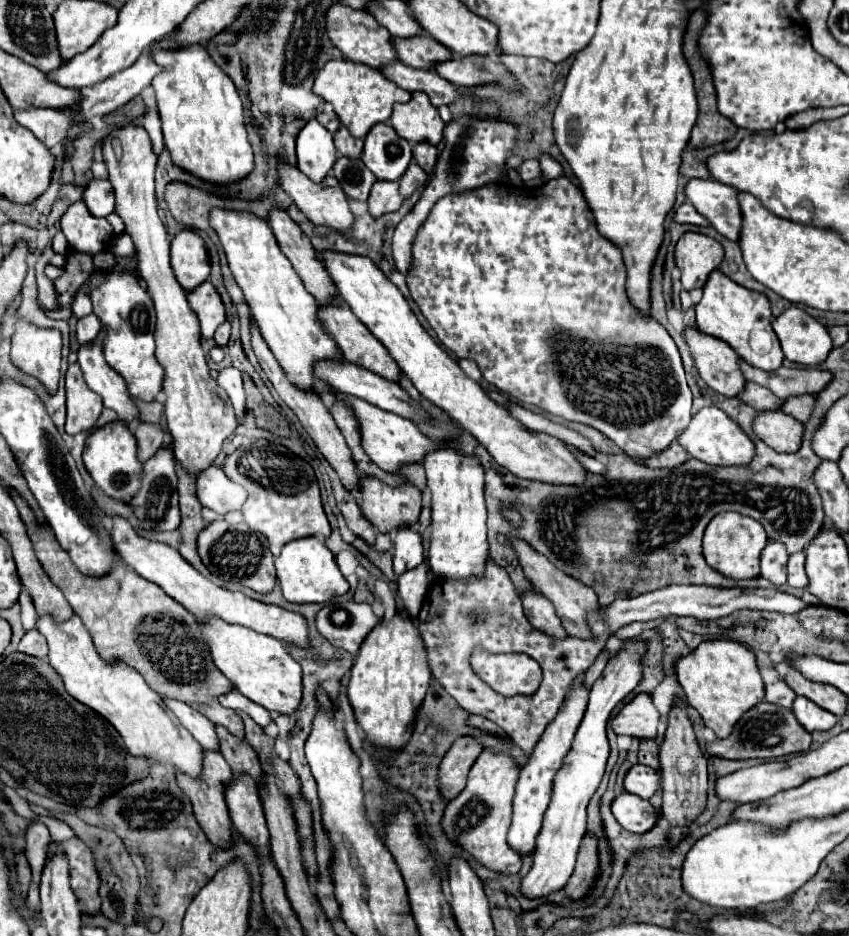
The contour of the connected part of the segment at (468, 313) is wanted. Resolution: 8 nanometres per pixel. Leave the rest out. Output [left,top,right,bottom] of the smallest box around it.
[407,176,691,460]

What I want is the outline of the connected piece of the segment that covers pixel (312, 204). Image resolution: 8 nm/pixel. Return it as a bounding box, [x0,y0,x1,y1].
[277,160,353,230]

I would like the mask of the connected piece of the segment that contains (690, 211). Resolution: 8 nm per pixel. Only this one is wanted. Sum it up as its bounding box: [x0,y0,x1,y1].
[673,204,709,226]

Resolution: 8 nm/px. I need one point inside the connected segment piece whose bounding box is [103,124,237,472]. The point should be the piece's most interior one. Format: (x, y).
(200, 415)

